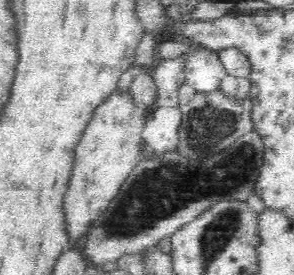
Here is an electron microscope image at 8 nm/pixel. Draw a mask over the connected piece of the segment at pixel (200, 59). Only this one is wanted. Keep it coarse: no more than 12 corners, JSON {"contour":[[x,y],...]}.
{"contour":[[192,45],[185,82],[198,94],[219,90],[226,71],[218,51]]}

